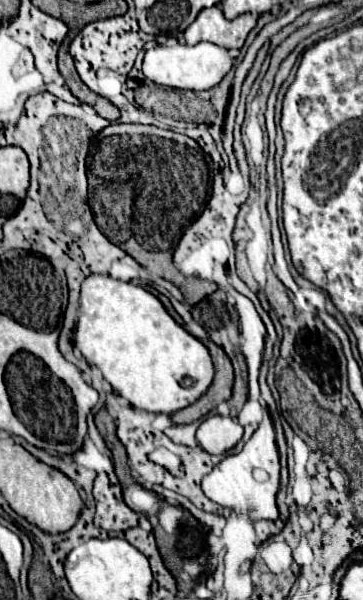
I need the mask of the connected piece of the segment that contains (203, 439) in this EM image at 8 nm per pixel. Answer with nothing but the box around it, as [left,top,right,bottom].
[196,414,244,454]

